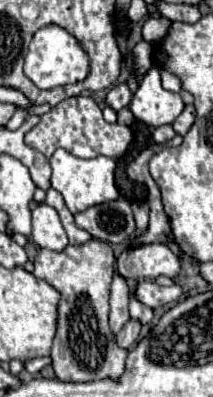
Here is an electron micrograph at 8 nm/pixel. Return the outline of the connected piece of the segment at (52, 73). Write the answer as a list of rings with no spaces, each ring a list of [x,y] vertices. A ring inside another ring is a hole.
[[[45,25],[31,39],[29,53],[25,55],[25,75],[41,89],[53,89],[53,87],[61,87],[61,85],[67,85],[67,83],[79,83],[79,81],[85,81],[89,77],[89,55],[79,45],[79,41],[71,33],[67,33],[63,27]]]

